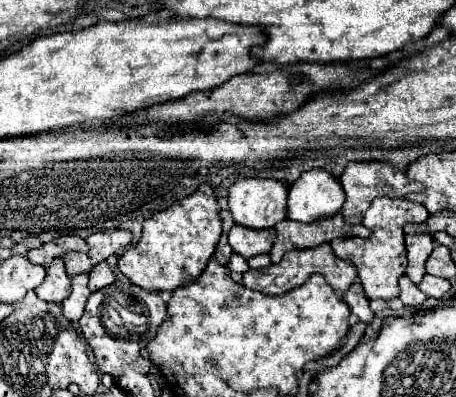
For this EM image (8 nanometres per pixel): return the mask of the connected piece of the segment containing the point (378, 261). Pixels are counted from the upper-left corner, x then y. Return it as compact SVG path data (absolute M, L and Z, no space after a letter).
M380 197L380 199L374 199L368 211L364 213L364 227L372 231L368 239L340 237L340 239L334 239L330 245L336 257L352 261L356 265L360 283L368 299L392 299L400 295L398 279L400 275L404 275L404 267L406 267L406 247L404 247L402 227L406 223L424 223L426 219L428 219L428 211L420 203L412 203L406 199Z

